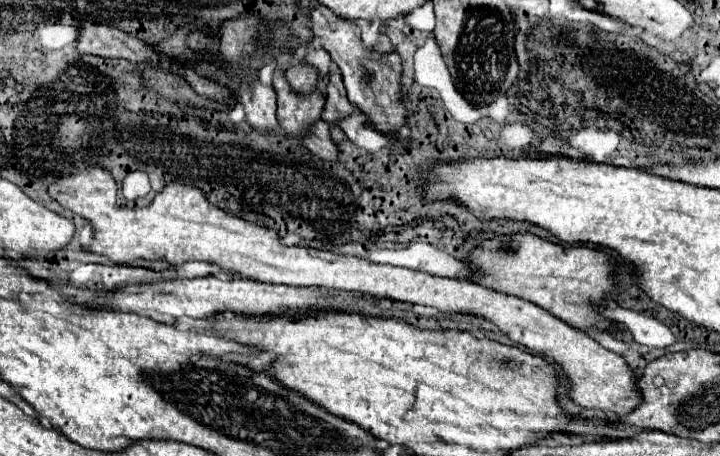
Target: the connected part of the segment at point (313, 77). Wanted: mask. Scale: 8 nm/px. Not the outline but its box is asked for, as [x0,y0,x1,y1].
[287,61,317,93]

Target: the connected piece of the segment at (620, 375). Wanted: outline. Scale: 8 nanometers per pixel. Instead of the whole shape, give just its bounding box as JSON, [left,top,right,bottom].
[47,167,641,415]

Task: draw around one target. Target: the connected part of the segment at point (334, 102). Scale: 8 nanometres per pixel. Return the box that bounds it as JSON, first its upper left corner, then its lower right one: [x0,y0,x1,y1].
[321,69,357,123]

